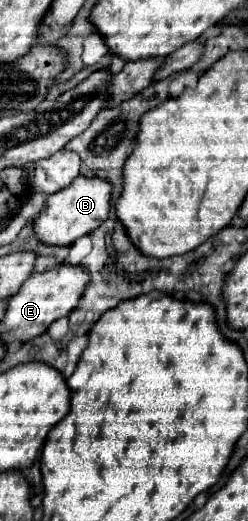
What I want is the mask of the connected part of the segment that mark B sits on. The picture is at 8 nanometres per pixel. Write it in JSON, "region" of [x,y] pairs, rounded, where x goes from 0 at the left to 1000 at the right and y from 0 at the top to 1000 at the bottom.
{"region":[[[339,336],[306,340],[266,363],[194,374],[177,401],[145,413],[129,436],[145,447],[153,466],[169,470],[282,470],[315,455],[371,447],[395,432],[419,428],[419,417],[435,417],[444,405],[444,355],[435,347],[403,347],[403,340],[347,344]]]}

